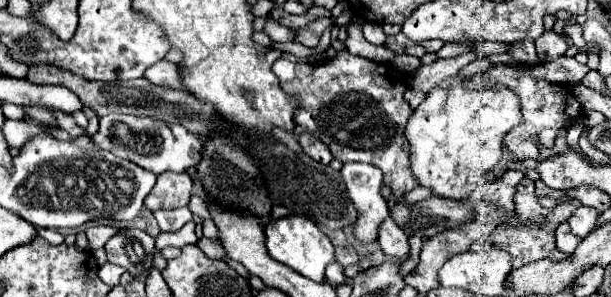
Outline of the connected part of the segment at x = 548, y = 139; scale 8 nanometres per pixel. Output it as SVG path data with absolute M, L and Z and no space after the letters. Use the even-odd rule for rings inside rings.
M495 65L493 69L489 69L483 75L475 75L473 81L469 83L469 87L473 89L485 89L491 87L495 83L501 83L505 87L509 87L511 91L515 91L521 97L521 113L523 113L523 121L519 127L515 127L513 131L509 131L509 135L505 137L505 147L521 157L521 159L537 159L541 155L543 147L553 147L553 141L559 133L561 127L569 127L571 119L575 119L581 111L579 103L575 101L571 87L569 85L557 85L557 83L549 83L543 79L535 79L529 73L517 69L517 67L507 67L507 65Z

